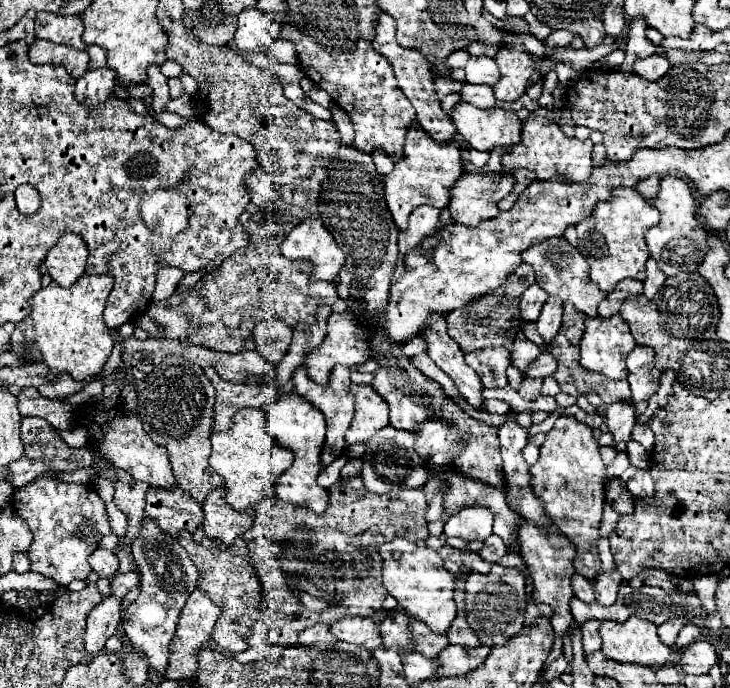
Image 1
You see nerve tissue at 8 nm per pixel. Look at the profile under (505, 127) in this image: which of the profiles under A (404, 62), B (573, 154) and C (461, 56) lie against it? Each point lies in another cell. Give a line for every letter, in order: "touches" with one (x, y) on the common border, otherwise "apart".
A: touches (454, 126)
B: touches (520, 137)
C: apart

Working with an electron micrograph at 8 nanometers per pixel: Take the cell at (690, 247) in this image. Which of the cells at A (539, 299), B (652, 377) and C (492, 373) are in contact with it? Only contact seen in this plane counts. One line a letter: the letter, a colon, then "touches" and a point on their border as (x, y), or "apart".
A: apart
B: apart
C: apart

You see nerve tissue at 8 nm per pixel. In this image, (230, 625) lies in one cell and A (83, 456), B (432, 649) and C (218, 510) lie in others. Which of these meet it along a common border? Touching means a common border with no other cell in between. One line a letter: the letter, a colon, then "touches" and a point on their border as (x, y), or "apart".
A: apart
B: apart
C: touches (224, 544)

